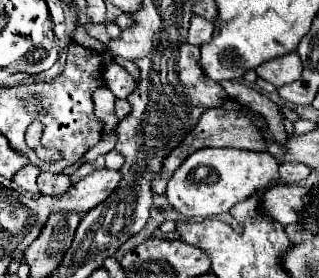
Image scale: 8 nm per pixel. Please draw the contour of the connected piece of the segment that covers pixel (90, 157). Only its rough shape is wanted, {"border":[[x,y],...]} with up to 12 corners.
{"border":[[115,129],[105,133],[91,151],[83,155],[87,163],[115,149]]}

